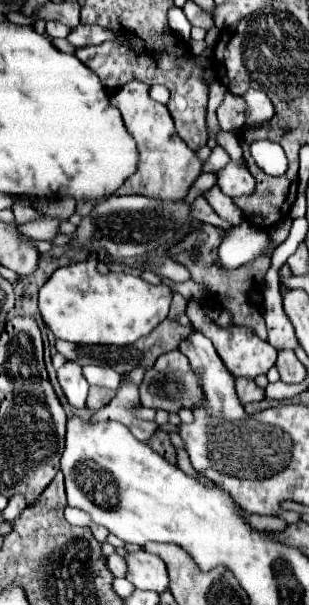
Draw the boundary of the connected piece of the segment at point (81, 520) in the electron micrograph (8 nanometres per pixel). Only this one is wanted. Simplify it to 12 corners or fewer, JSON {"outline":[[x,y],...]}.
{"outline":[[68,507],[66,519],[75,526],[89,526],[90,515]]}

